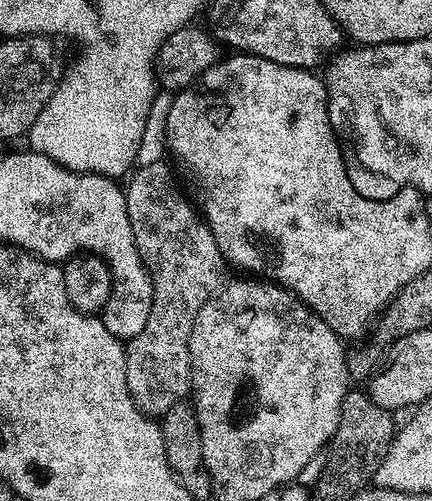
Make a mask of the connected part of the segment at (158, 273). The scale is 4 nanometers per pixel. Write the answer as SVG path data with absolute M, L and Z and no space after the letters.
M161 162L151 164L150 166L139 166L131 173L132 181L126 184L124 197L126 198L126 210L130 218L130 226L134 230L134 242L138 246L138 254L142 258L142 262L146 266L146 270L152 279L152 289L154 290L154 302L150 306L150 318L146 318L146 326L142 326L142 334L133 336L127 341L124 357L126 358L126 386L130 390L130 394L134 398L134 402L140 407L140 411L153 418L163 417L166 410L170 410L170 406L181 403L185 399L184 396L189 395L192 388L192 363L190 362L190 330L194 330L194 318L198 318L198 310L202 310L202 306L211 300L226 283L224 277L224 268L226 269L226 261L224 255L220 253L218 242L214 242L214 234L208 229L207 223L202 219L201 213L192 209L192 204L186 197L180 193L180 188L176 185L176 180L172 177L172 172L167 168L167 163Z

